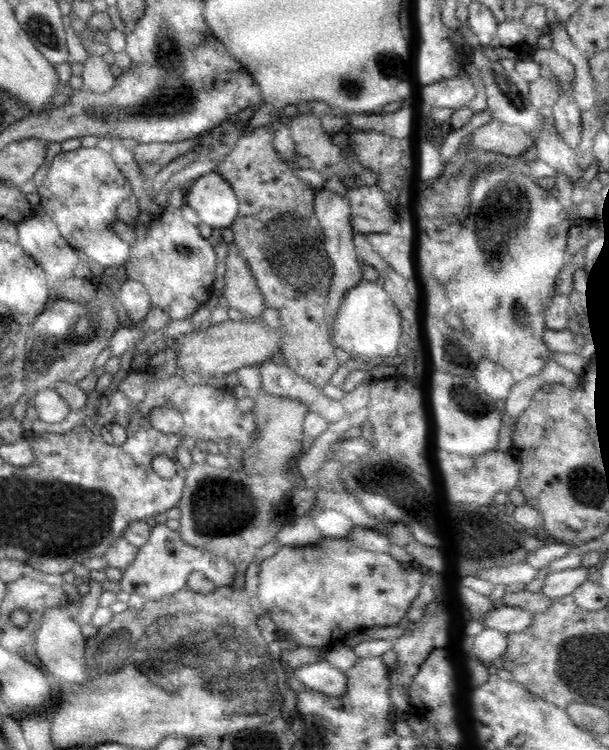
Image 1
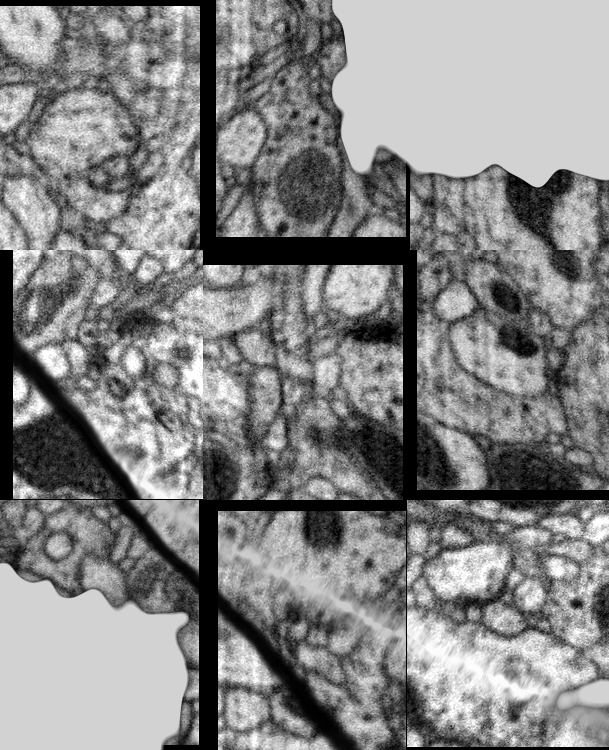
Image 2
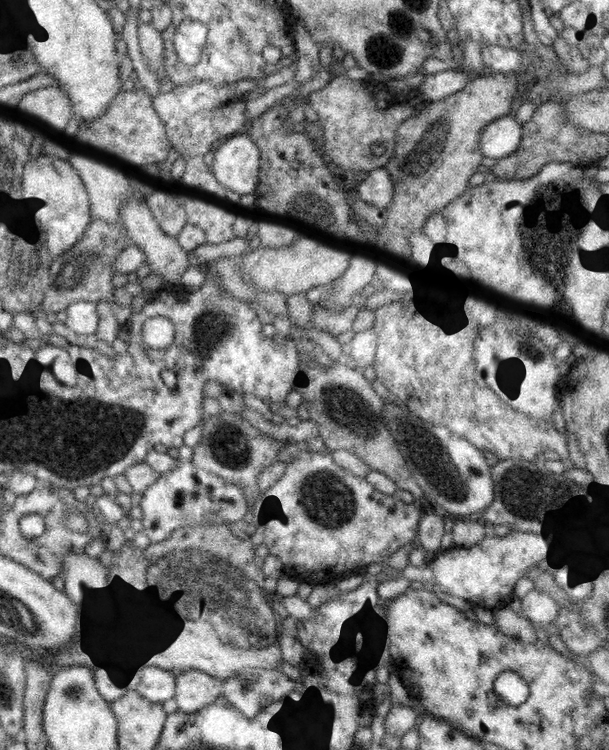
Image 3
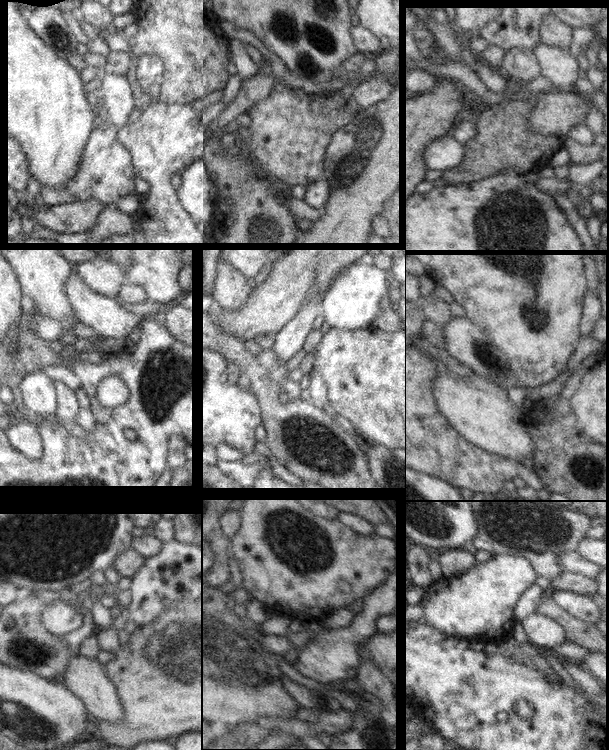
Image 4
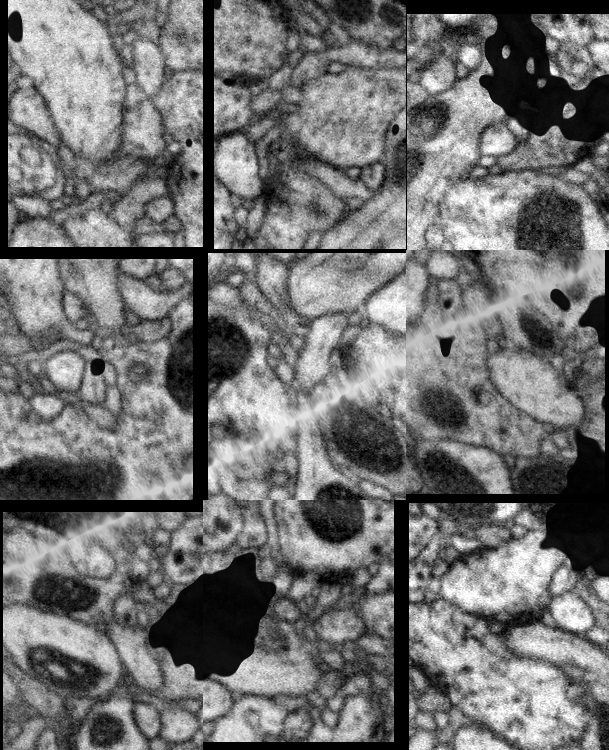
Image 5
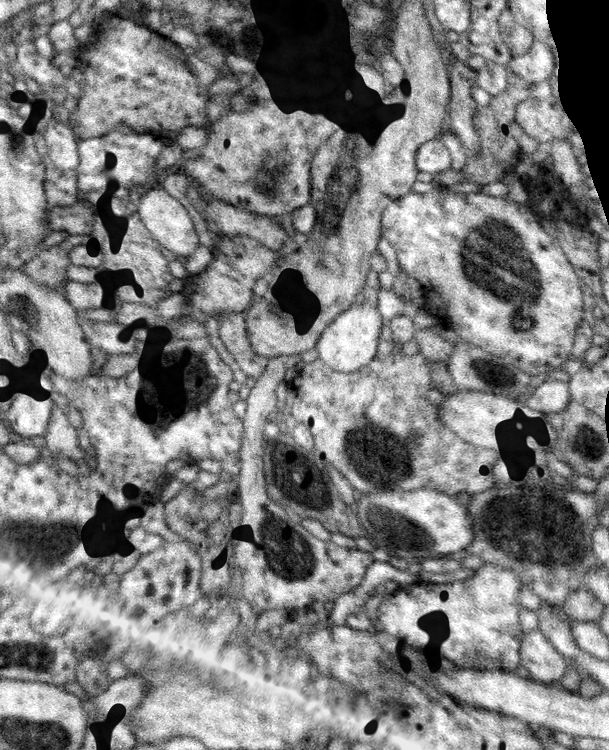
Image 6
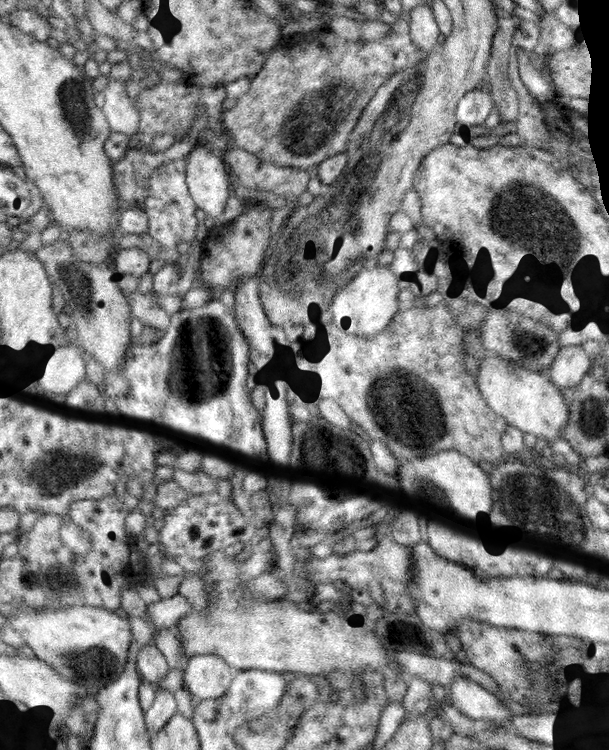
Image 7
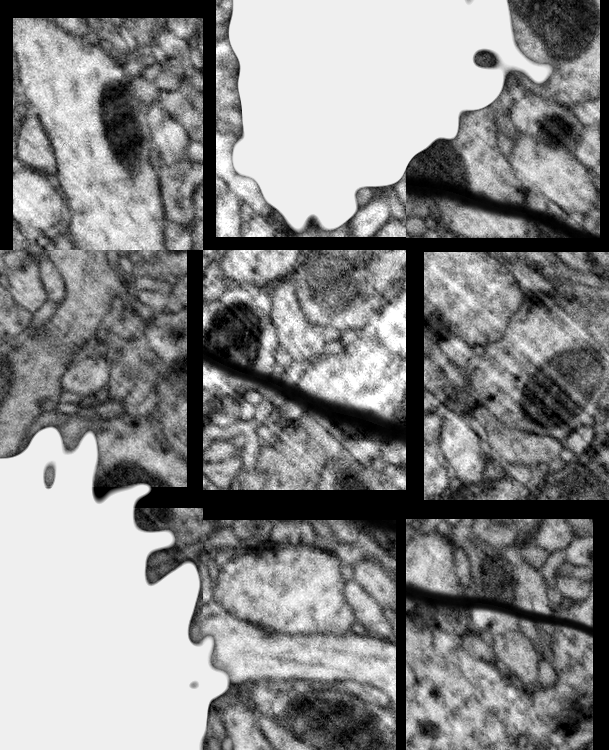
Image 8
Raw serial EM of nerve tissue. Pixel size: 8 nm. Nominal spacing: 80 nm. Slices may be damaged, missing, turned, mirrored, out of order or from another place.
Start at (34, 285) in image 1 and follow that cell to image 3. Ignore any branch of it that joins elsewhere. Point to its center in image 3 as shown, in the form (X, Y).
(51, 190)

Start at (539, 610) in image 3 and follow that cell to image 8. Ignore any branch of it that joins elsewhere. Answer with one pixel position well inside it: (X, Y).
(366, 612)

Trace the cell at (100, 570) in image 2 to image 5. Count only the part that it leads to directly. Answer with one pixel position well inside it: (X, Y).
(130, 642)

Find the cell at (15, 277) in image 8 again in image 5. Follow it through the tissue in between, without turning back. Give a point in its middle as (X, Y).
(440, 76)

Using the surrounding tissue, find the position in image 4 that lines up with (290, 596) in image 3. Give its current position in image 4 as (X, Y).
(278, 635)

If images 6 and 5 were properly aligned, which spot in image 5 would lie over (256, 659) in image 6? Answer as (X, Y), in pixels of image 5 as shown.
(297, 611)

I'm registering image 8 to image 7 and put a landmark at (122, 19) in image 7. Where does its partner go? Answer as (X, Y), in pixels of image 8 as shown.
(168, 26)

